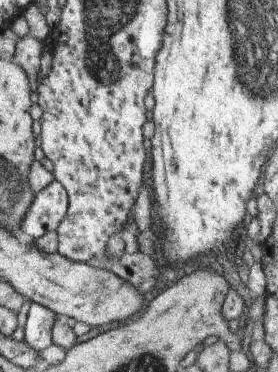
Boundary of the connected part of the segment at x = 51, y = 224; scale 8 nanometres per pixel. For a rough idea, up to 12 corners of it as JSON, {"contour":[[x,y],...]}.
{"contour":[[60,182],[36,192],[21,237],[55,231],[68,207]]}

